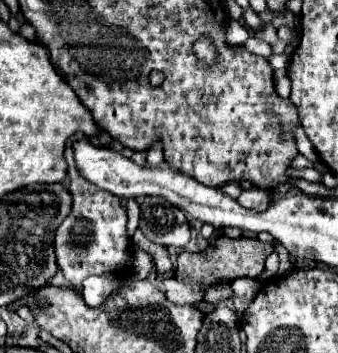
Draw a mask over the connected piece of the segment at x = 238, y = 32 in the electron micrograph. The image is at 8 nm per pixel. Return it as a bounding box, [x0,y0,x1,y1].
[226,20,250,46]

